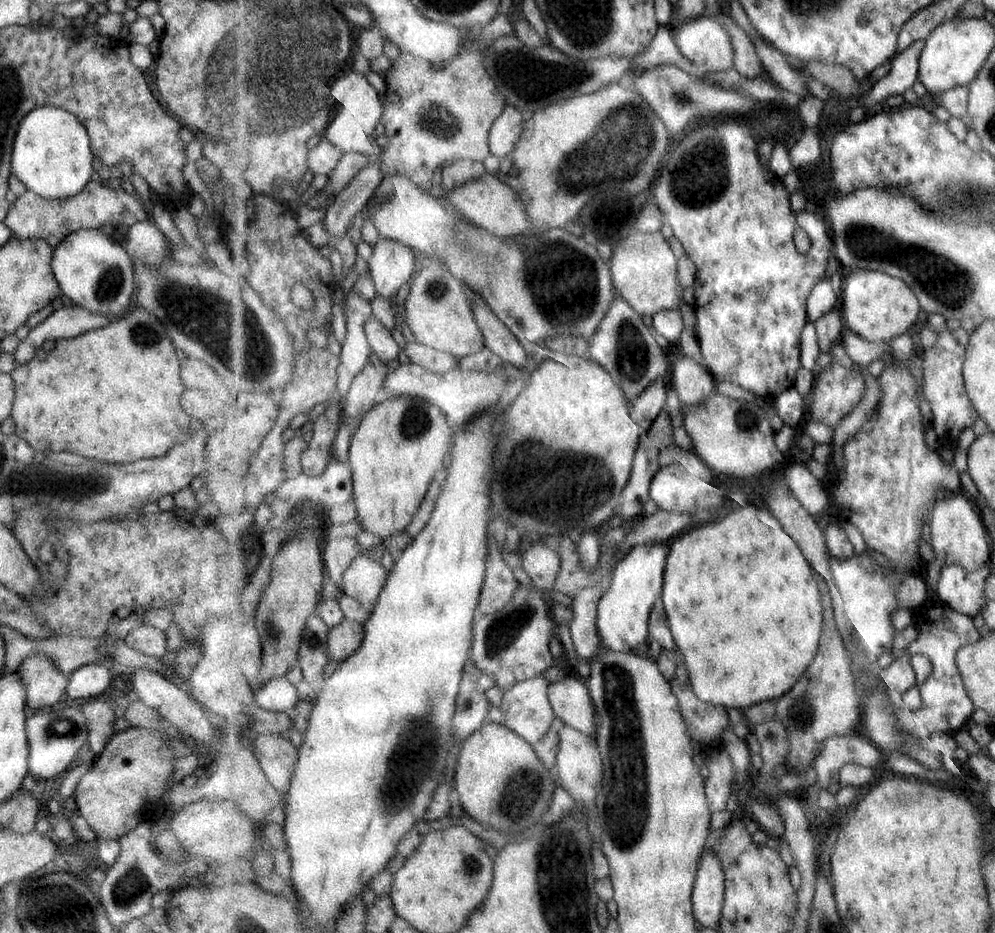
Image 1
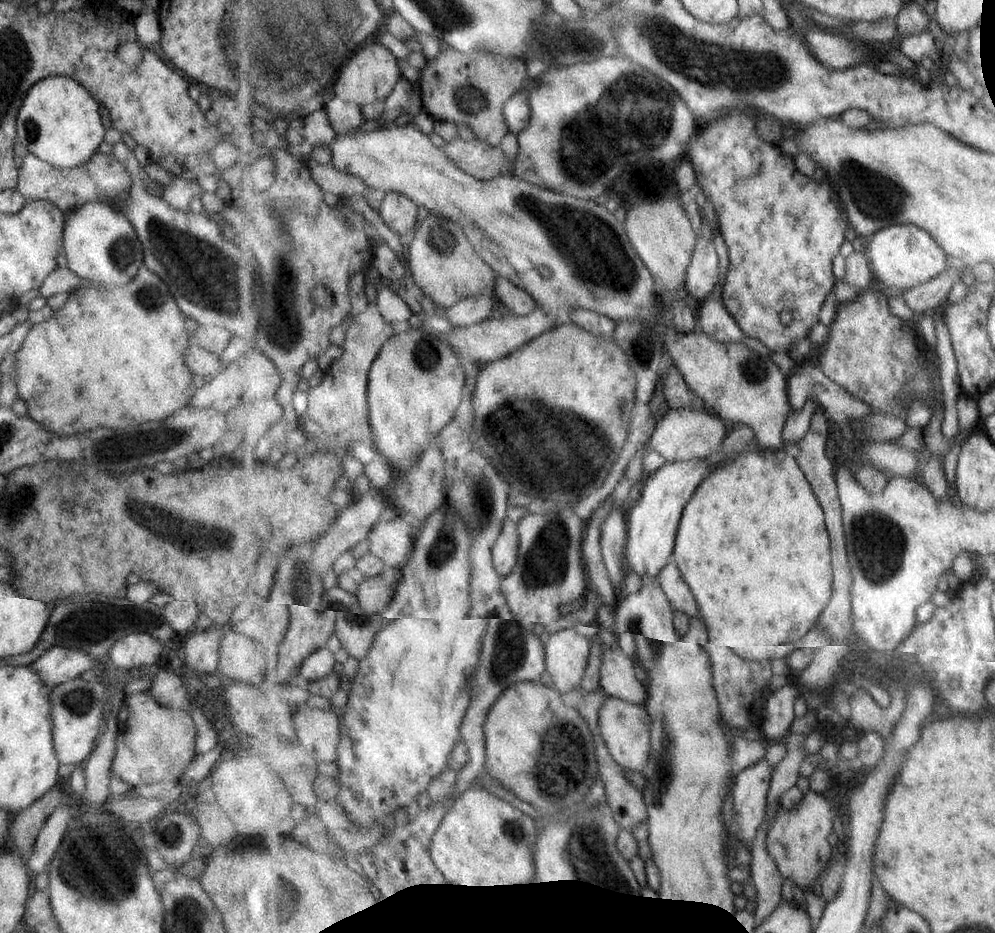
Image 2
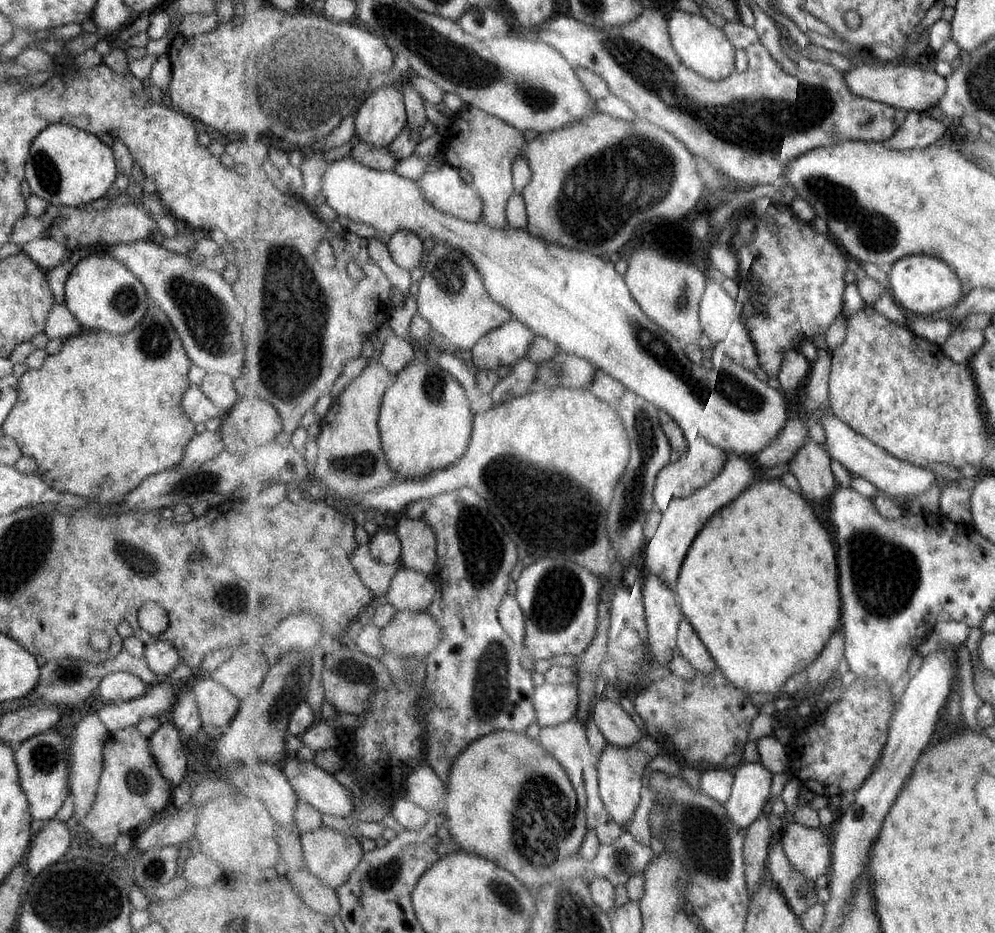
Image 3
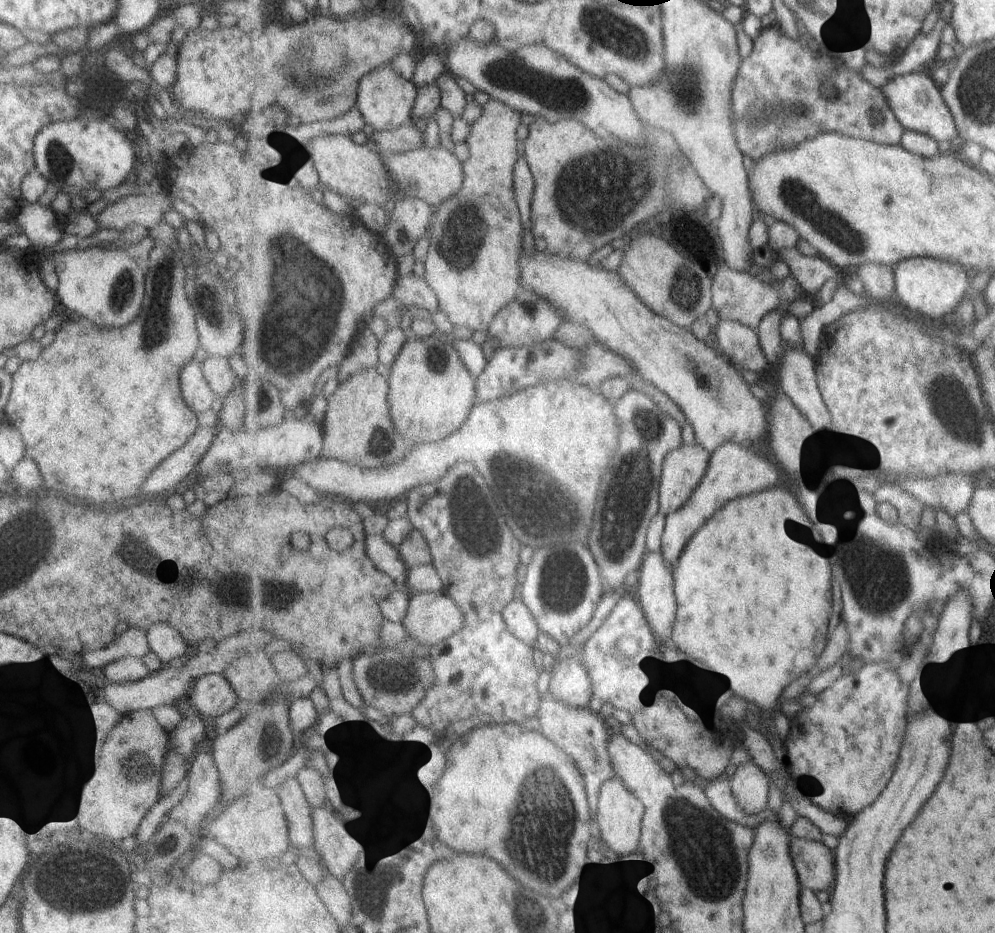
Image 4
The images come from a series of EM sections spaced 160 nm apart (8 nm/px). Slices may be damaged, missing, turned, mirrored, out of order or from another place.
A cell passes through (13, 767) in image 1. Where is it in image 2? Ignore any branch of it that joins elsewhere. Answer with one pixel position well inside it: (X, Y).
(17, 765)

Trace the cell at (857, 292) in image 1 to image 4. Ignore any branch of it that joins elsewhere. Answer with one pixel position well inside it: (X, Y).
(929, 287)

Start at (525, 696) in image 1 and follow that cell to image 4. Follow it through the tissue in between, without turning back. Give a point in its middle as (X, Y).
(571, 684)

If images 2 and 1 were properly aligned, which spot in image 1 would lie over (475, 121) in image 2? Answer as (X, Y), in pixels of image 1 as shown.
(458, 153)

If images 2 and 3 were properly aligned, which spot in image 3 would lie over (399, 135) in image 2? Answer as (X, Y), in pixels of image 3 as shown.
(406, 185)

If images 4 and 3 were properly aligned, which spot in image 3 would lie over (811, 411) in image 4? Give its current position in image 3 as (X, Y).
(814, 401)

